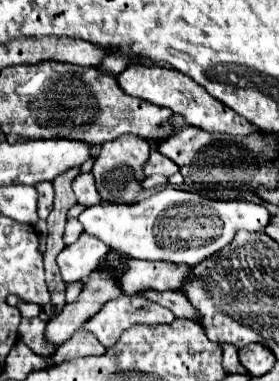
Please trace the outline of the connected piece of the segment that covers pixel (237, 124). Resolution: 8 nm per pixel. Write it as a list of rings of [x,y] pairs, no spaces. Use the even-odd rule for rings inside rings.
[[[128,66],[122,74],[118,74],[120,88],[136,98],[144,98],[148,102],[156,102],[162,106],[168,106],[176,114],[180,114],[186,124],[202,128],[206,132],[220,132],[220,134],[238,134],[248,136],[252,132],[260,132],[254,124],[250,124],[246,118],[236,114],[232,108],[222,104],[220,100],[212,98],[200,84],[196,84],[186,74],[180,74],[176,70],[168,70],[162,66]]]

